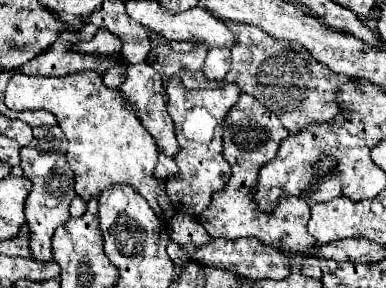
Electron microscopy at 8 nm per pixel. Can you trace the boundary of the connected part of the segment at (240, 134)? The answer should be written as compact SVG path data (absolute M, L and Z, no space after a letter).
M241 93L239 101L229 109L223 123L223 157L231 165L231 179L225 189L213 195L209 209L201 215L201 225L211 237L257 237L269 247L293 253L309 251L315 245L313 237L307 231L309 205L305 201L297 196L284 195L279 200L277 209L267 215L253 205L253 197L249 195L251 189L257 185L259 167L275 157L281 141L287 135L289 131L281 125L275 113L269 113L269 109L265 109L265 105L261 105L255 97Z

